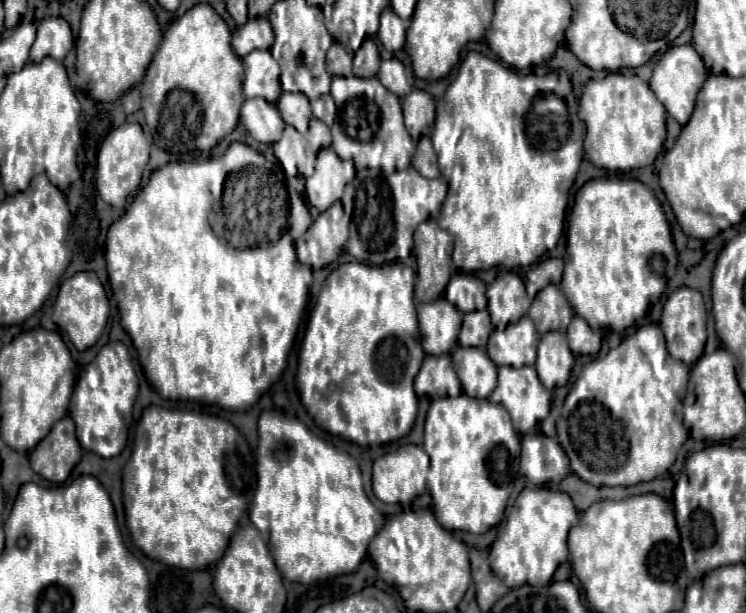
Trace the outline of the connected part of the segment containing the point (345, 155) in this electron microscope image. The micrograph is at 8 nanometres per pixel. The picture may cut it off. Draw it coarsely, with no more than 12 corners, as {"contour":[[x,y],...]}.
{"contour":[[379,106],[380,127],[368,142],[332,126],[332,150],[356,170],[383,174],[410,166],[414,146],[396,116]]}

